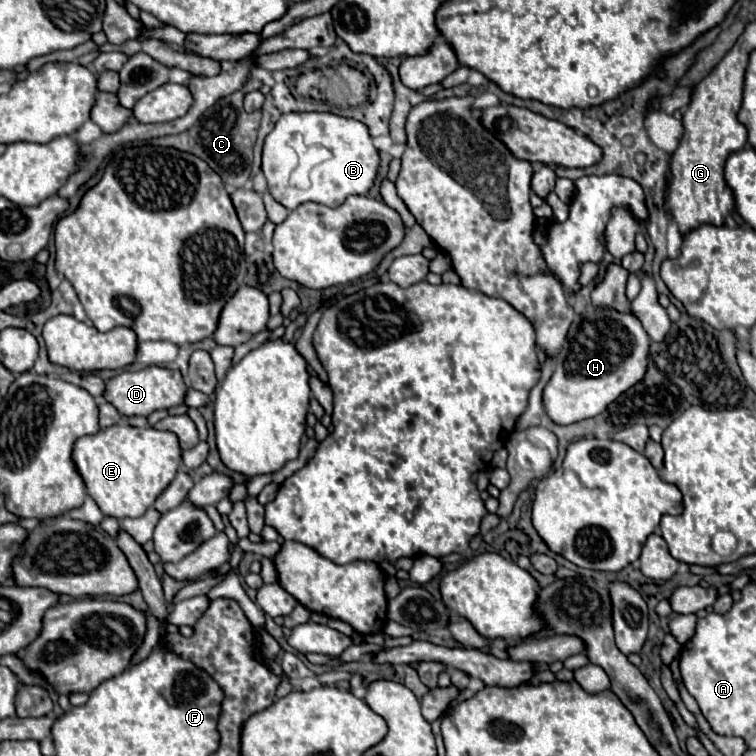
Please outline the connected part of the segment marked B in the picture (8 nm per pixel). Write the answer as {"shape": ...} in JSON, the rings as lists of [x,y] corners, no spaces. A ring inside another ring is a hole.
{"shape":[[[294,112],[284,114],[274,130],[264,140],[262,150],[262,172],[268,182],[268,192],[276,202],[280,202],[284,208],[294,210],[296,206],[304,202],[320,202],[330,208],[340,206],[348,196],[352,194],[366,194],[376,178],[376,170],[380,164],[378,150],[372,146],[372,138],[366,130],[366,126],[358,120],[342,118],[328,112]],[[296,134],[296,140],[300,140],[302,156],[308,156],[310,146],[322,146],[330,152],[330,158],[322,158],[312,162],[310,158],[302,158],[302,174],[300,180],[292,180],[294,170],[298,166],[298,152],[290,146],[292,136]]]}

